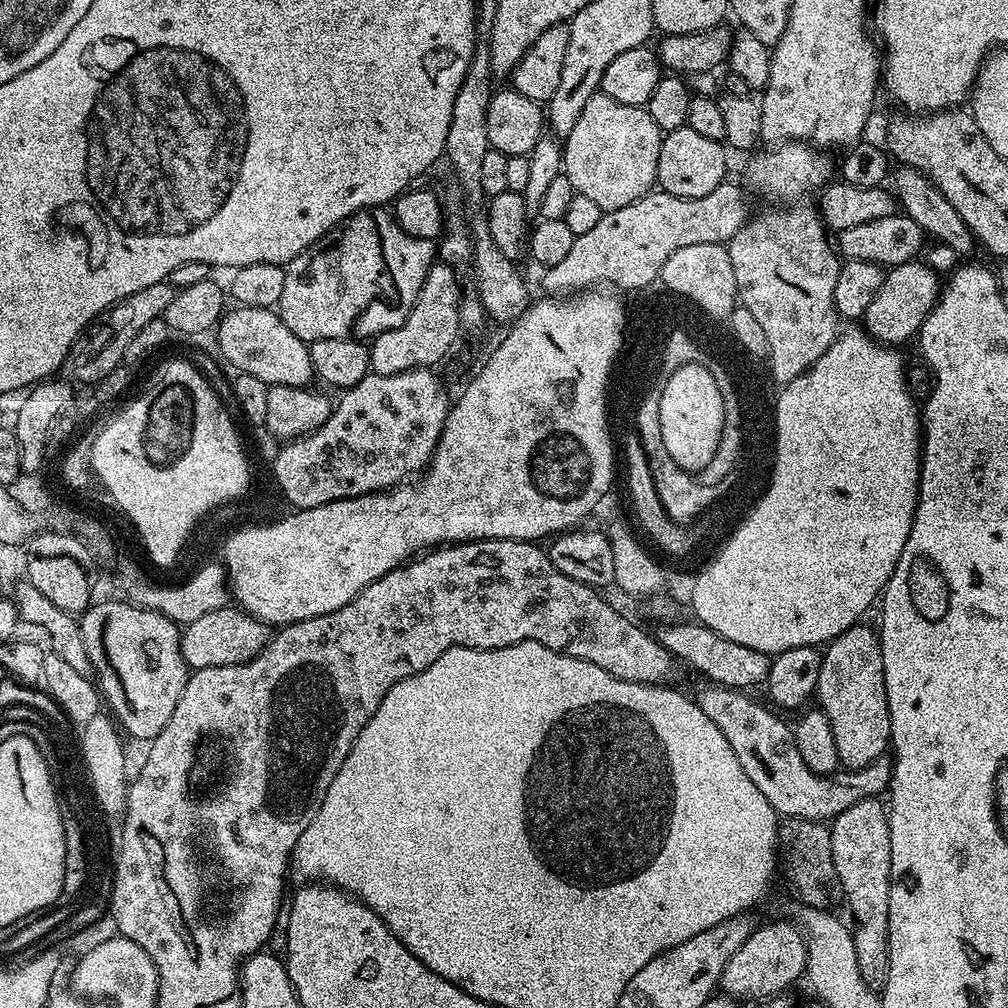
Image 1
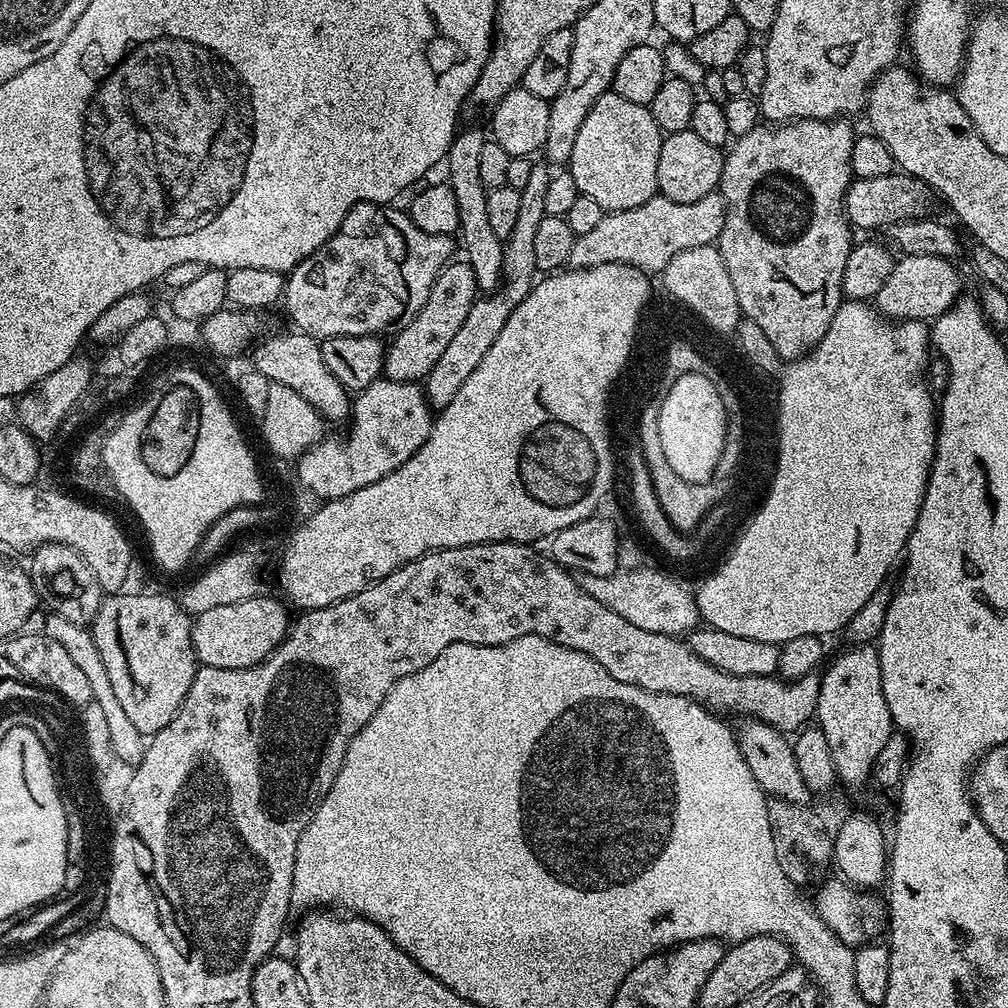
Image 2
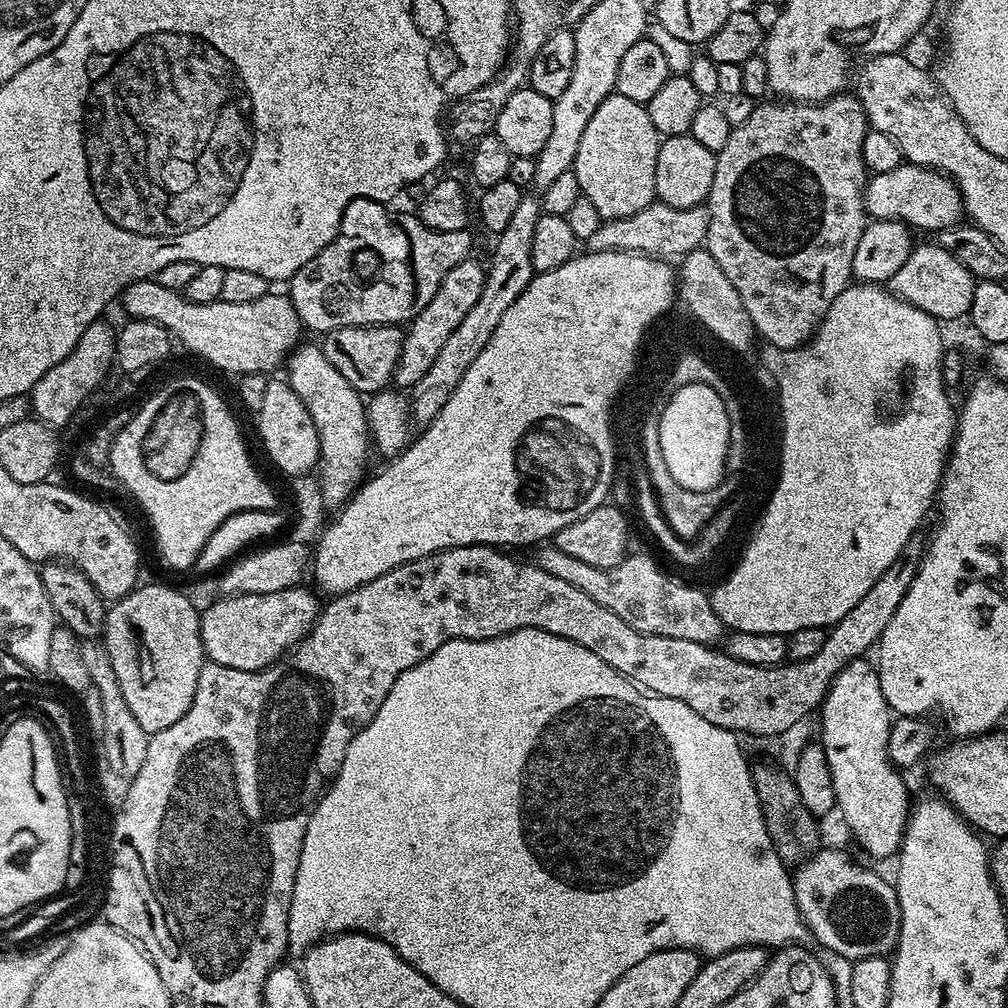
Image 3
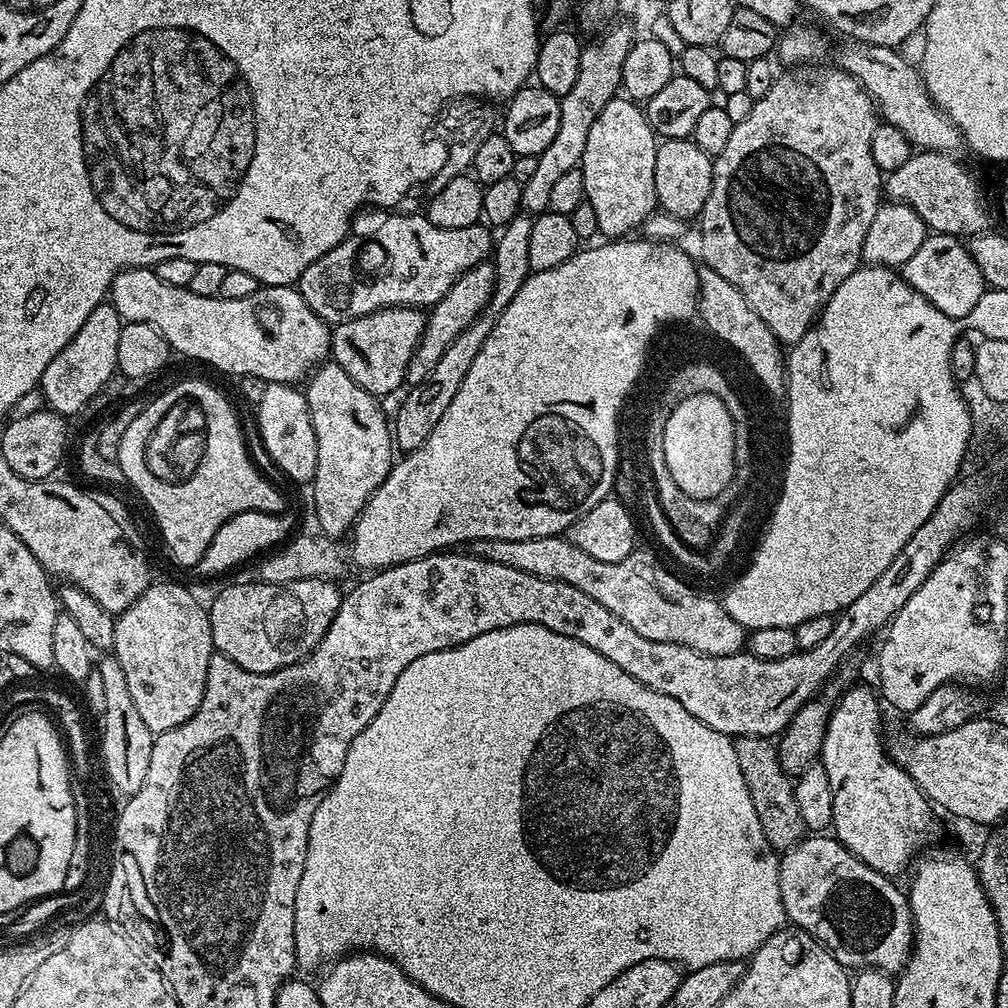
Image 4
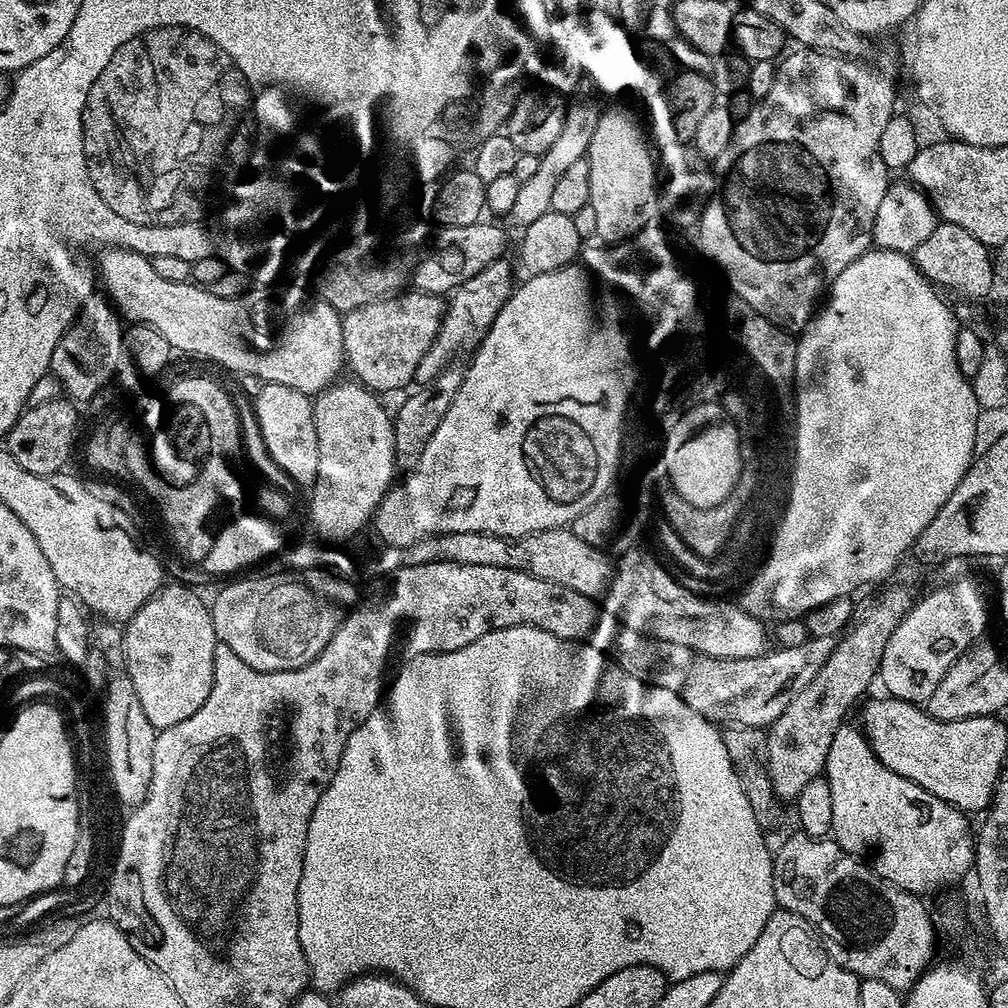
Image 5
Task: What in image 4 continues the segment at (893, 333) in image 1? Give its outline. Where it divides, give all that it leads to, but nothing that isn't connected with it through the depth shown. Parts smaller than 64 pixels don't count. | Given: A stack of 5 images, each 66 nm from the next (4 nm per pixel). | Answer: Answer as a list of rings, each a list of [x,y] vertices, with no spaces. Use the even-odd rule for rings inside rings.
[[[941,232],[929,234],[922,246],[914,250],[911,258],[902,265],[902,275],[911,288],[926,298],[926,302],[957,322],[970,314],[986,289],[982,270],[978,268],[978,262],[970,258],[965,241],[961,237],[947,236]]]

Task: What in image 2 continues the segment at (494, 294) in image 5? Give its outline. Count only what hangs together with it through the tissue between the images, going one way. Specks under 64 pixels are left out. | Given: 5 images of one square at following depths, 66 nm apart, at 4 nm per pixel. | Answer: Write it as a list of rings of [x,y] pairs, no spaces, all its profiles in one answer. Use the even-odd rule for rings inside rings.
[[[467,262],[456,263],[445,264],[430,290],[430,298],[426,298],[426,306],[422,306],[415,318],[391,337],[392,344],[390,340],[384,354],[383,379],[411,384],[422,382],[430,370],[434,370],[434,362],[438,362],[438,358],[446,351],[446,345],[461,328],[466,314],[470,314],[478,298],[474,270]]]

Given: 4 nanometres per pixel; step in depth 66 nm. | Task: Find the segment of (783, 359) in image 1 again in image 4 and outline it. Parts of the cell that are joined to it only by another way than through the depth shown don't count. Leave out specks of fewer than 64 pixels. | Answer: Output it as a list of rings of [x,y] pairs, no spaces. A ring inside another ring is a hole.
[[[839,66],[833,68],[820,68],[817,72],[804,72],[808,70],[792,70],[789,76],[777,75],[774,86],[770,91],[762,94],[753,102],[753,109],[749,116],[737,124],[732,125],[732,133],[726,142],[726,150],[714,157],[712,162],[712,189],[710,198],[706,198],[706,206],[700,211],[700,252],[704,255],[703,263],[712,268],[730,286],[737,288],[750,302],[754,314],[770,326],[781,345],[791,346],[797,344],[808,331],[813,328],[824,307],[828,305],[829,298],[854,274],[862,264],[862,242],[866,242],[866,234],[870,231],[870,222],[874,222],[874,214],[878,214],[882,203],[882,173],[878,162],[874,162],[872,153],[872,139],[878,123],[878,109],[868,97],[868,92],[855,78]]]

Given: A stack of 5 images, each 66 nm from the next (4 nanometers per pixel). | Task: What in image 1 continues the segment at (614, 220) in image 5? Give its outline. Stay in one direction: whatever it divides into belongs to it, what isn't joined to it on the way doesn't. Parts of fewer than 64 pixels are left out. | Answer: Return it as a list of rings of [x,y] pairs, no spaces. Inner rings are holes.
[[[598,91],[590,98],[590,102],[586,102],[578,122],[574,122],[574,130],[570,130],[570,134],[563,137],[562,174],[570,178],[570,186],[578,196],[592,199],[603,212],[613,212],[622,206],[630,206],[630,202],[638,202],[638,198],[653,191],[661,139],[660,128],[654,126],[654,118],[650,118],[647,107],[626,106],[622,102],[614,102],[614,98]]]

